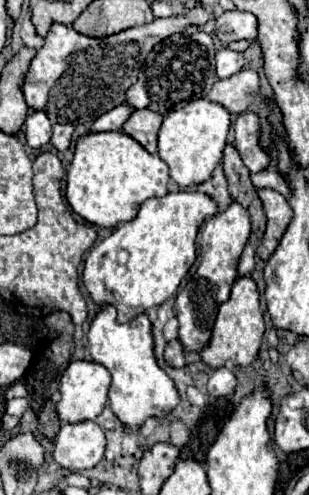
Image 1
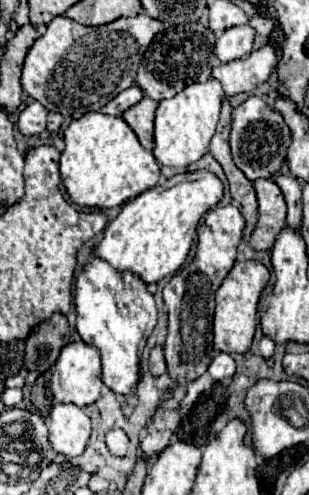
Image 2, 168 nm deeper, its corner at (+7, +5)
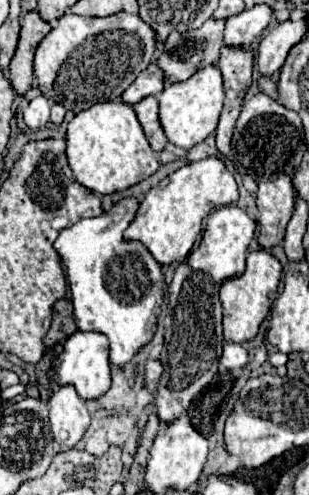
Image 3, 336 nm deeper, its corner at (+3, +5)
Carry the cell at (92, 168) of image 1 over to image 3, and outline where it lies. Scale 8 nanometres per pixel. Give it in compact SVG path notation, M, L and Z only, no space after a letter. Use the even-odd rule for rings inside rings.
M121 100L93 104L75 114L67 126L67 160L77 182L95 194L127 190L153 176L161 166L159 154L149 146L133 106Z

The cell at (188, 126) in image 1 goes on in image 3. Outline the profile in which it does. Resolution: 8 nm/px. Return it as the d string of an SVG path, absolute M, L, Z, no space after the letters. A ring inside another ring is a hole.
M205 66L185 82L167 84L165 90L157 94L157 100L159 100L159 118L169 142L189 150L197 142L203 142L207 136L215 134L223 108L223 98L225 98L223 80L221 70L217 66Z

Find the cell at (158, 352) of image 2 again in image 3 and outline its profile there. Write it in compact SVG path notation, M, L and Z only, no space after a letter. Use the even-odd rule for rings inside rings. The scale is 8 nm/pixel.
M147 360L147 364L145 364L145 388L147 388L147 392L155 392L159 378L161 378L161 372L163 372L163 366L159 360Z

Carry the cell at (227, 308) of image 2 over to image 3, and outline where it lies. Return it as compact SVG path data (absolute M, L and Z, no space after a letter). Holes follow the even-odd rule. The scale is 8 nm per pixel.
M255 250L255 252L247 254L247 270L237 278L225 280L219 290L219 298L223 304L225 340L243 344L243 342L249 342L255 338L261 322L265 320L265 316L269 314L269 308L271 308L269 294L273 290L277 290L279 280L281 280L281 264L273 254L269 254L267 250Z

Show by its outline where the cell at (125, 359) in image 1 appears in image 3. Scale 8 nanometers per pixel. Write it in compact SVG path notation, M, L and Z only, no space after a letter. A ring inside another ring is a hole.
M125 196L117 204L113 204L113 208L109 212L103 212L97 218L83 218L77 224L61 230L61 234L57 236L57 240L53 244L55 252L59 254L59 258L65 266L77 328L95 330L95 332L101 332L107 336L109 346L111 346L111 364L113 366L123 366L139 352L139 348L143 348L145 344L151 342L151 338L155 334L155 322L157 322L155 320L157 318L155 296L159 294L159 290L165 290L165 288L161 288L161 284L165 280L163 272L161 272L161 264L149 254L149 250L145 250L145 246L141 246L141 242L123 238L123 232L133 222L137 208L139 208L137 198Z

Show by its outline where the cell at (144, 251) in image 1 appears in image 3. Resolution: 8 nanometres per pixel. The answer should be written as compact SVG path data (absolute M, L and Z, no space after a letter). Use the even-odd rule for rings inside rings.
M209 156L199 162L191 162L175 170L171 178L159 182L145 194L139 214L125 230L125 238L143 242L161 266L185 260L197 240L197 234L201 232L201 220L217 206L235 204L237 200L237 182L221 158Z

